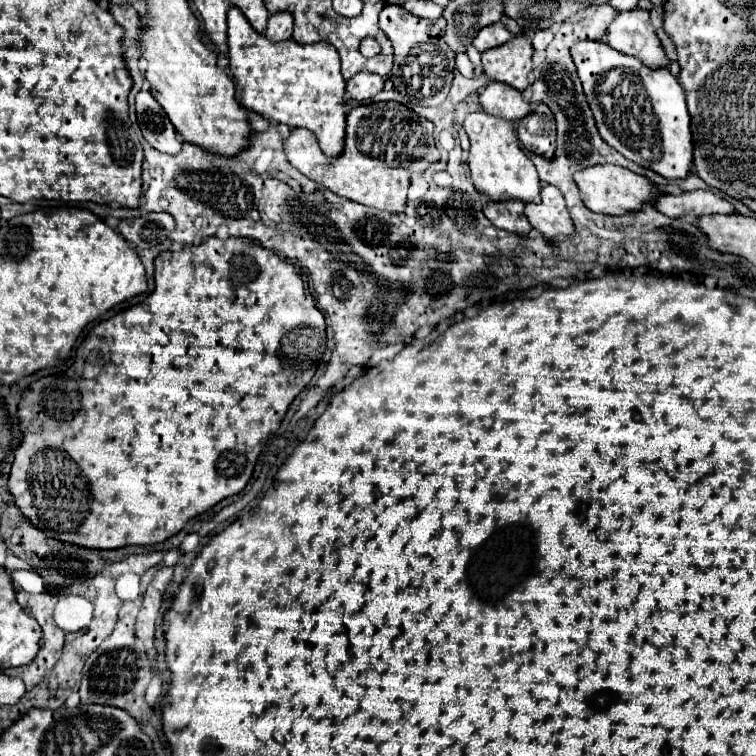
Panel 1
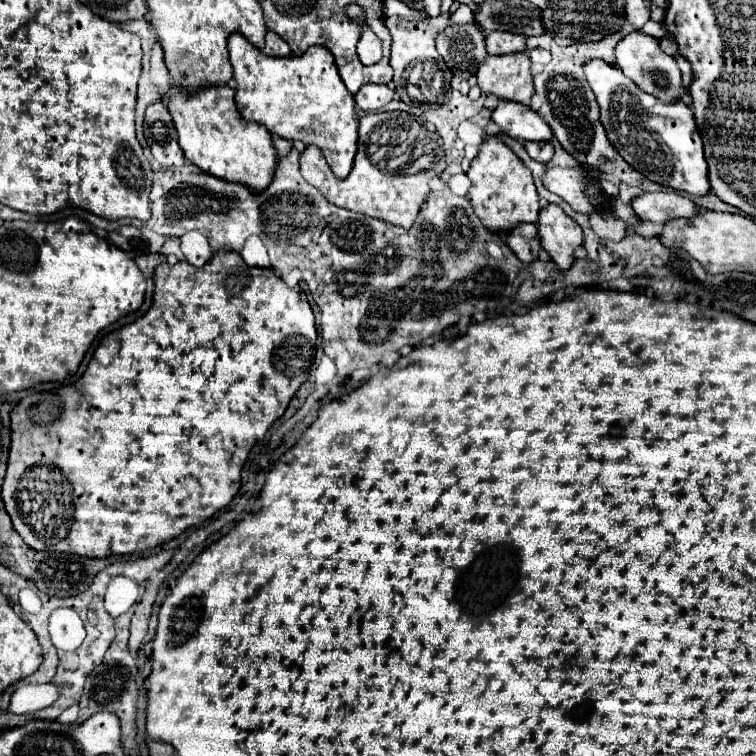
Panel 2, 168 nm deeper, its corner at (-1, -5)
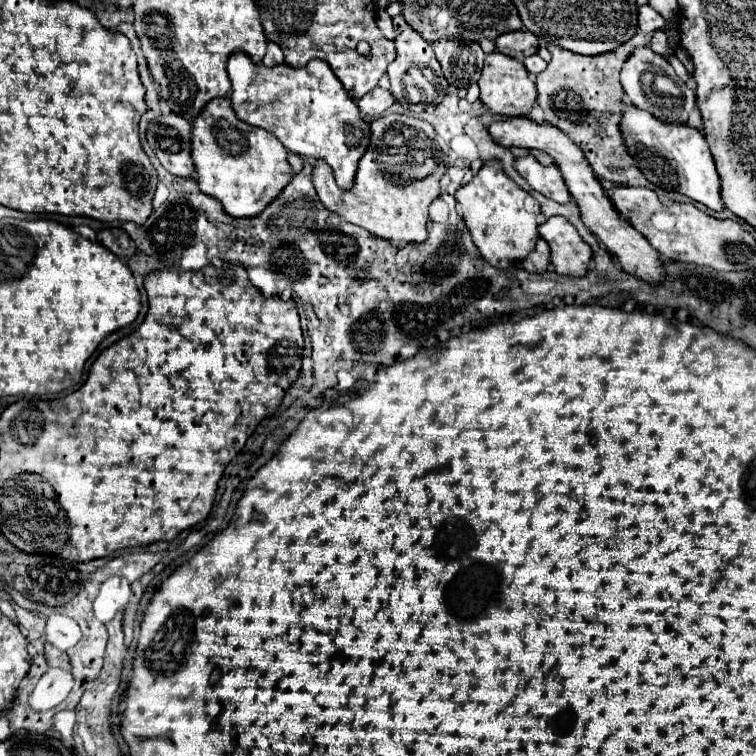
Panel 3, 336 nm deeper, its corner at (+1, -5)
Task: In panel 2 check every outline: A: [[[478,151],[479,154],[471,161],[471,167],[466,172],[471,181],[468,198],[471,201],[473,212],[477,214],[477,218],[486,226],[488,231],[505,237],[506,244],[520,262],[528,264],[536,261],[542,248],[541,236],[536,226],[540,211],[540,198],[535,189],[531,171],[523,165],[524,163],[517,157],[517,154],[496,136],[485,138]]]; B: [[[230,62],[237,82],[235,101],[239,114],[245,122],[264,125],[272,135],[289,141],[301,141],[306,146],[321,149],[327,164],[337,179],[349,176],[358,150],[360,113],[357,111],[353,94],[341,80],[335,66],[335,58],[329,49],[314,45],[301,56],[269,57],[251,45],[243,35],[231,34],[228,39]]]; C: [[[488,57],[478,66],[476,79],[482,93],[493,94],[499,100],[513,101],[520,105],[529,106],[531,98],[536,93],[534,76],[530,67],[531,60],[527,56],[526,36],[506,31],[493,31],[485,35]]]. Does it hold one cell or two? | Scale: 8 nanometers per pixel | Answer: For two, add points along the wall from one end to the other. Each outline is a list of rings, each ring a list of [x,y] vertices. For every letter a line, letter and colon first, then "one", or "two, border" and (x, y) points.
A: two, border (535, 224), (519, 224), (503, 235)
B: one
C: two, border (526, 51), (507, 54), (488, 55)

